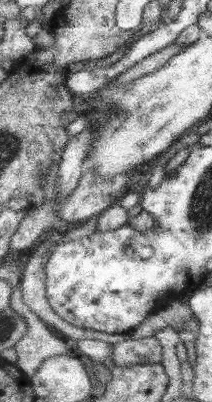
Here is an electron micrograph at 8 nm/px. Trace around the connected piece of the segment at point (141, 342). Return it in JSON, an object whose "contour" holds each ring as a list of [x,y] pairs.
{"contour":[[[156,336],[120,342],[114,351],[115,364],[121,368],[161,365],[163,361],[163,344]]]}

